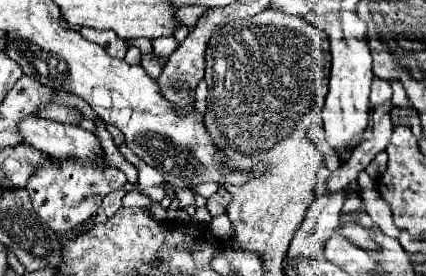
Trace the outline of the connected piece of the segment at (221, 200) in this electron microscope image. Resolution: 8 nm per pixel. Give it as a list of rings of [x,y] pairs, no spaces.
[[[219,187],[217,193],[215,193],[213,197],[209,197],[209,201],[207,201],[207,209],[209,209],[209,213],[215,217],[215,215],[219,215],[219,213],[225,213],[229,203],[231,203],[231,195],[229,195],[229,191],[227,191],[225,187]]]

